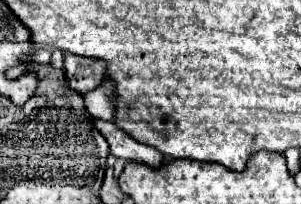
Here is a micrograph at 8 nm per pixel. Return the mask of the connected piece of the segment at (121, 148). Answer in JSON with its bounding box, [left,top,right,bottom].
[92,118,164,168]

